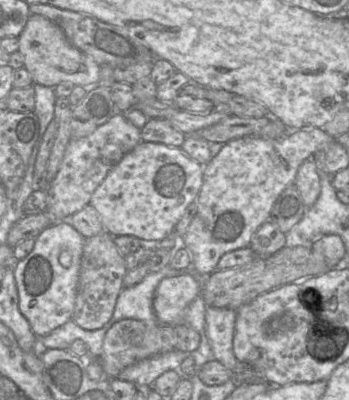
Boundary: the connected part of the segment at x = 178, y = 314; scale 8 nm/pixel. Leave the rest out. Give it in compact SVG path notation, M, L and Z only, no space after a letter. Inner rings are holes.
M191 274L164 278L155 290L153 311L160 323L182 324L190 303L200 296L203 278Z

